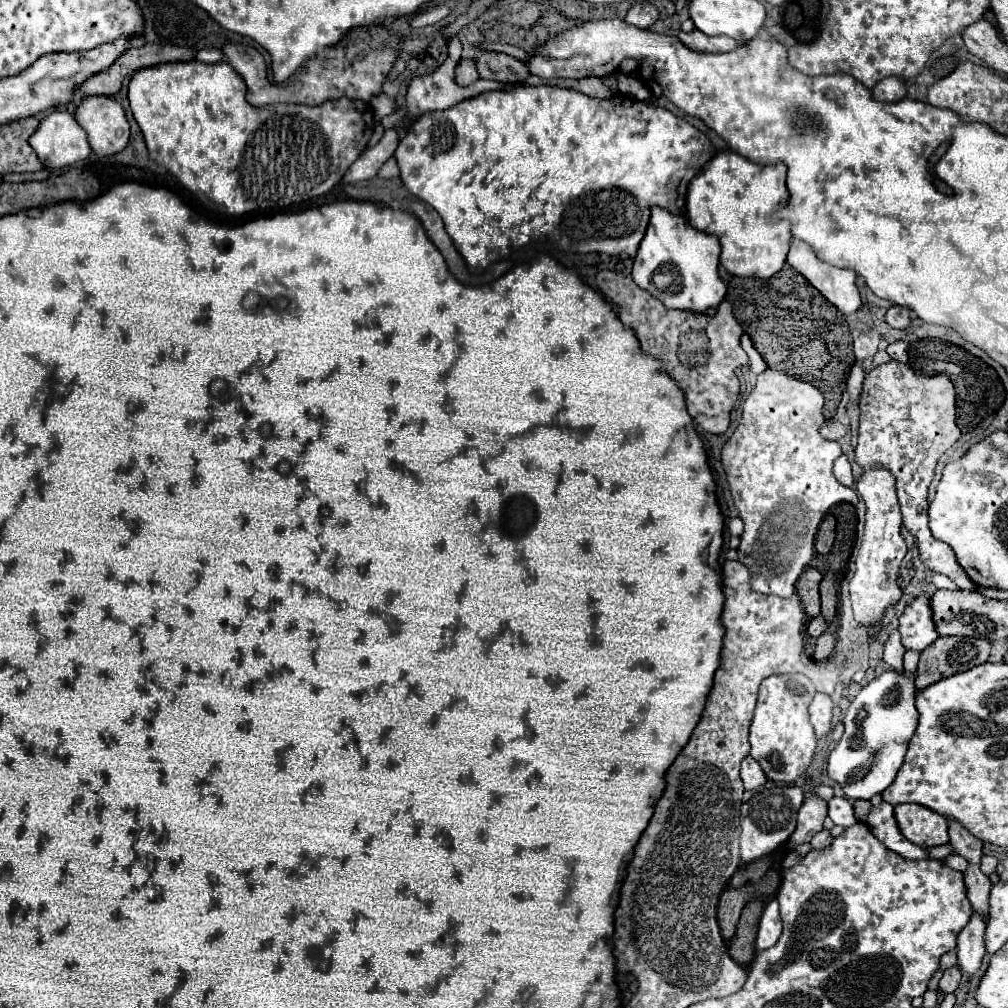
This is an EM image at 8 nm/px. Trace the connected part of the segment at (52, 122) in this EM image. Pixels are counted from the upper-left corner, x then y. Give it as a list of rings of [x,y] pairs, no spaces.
[[[52,111],[42,119],[30,145],[46,169],[70,167],[92,153],[86,133],[68,111]]]

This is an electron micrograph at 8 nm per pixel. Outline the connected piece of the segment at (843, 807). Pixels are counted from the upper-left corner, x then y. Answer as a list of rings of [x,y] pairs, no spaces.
[[[832,797],[828,801],[828,817],[834,821],[834,825],[850,827],[856,823],[854,807],[846,797]]]

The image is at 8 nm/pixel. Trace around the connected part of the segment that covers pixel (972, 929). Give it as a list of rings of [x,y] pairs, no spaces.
[[[974,913],[968,925],[958,935],[958,947],[956,947],[958,965],[968,977],[972,977],[980,969],[982,957],[986,955],[986,945],[984,945],[986,927],[984,925],[986,921],[982,921],[982,917]]]

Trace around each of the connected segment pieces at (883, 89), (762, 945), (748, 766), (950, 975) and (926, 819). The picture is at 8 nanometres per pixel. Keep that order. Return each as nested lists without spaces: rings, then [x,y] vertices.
[[[898,77],[882,79],[882,83],[872,89],[872,95],[878,101],[900,101],[902,97],[906,97],[906,81]]]
[[[772,899],[760,919],[760,927],[758,927],[758,937],[756,937],[756,949],[768,949],[772,947],[778,937],[782,933],[782,921],[780,921],[780,911],[778,911],[778,901]]]
[[[750,755],[742,759],[740,777],[742,777],[746,789],[758,789],[758,787],[762,787],[768,781],[766,775],[764,775],[764,771],[762,771],[762,767],[758,765],[758,761],[752,759]]]
[[[958,965],[946,969],[944,975],[942,975],[942,979],[940,979],[940,991],[942,993],[956,991],[956,987],[960,985],[960,979],[962,979],[962,973],[960,973],[960,967]]]
[[[902,803],[894,807],[894,817],[902,835],[920,847],[948,843],[946,819],[936,811],[930,811],[928,807],[924,809],[916,803]]]

